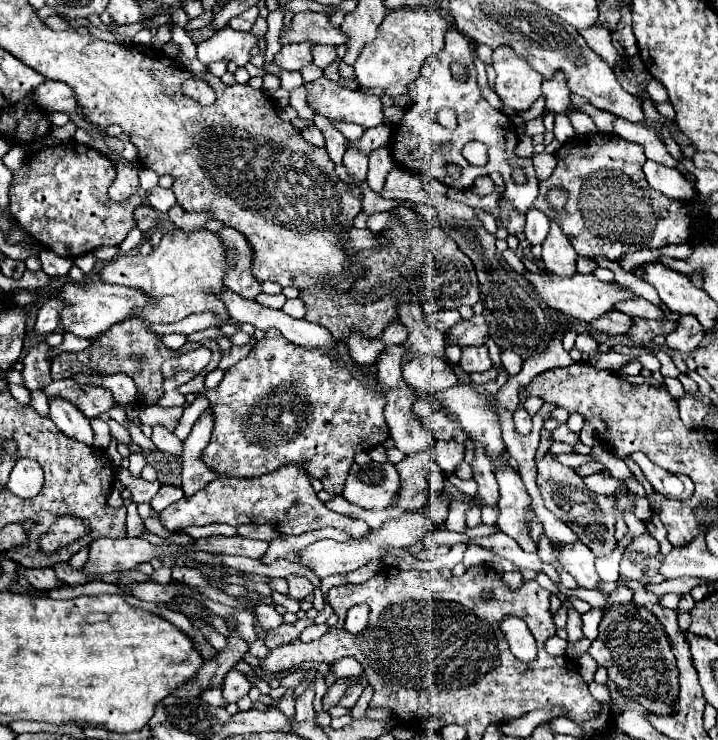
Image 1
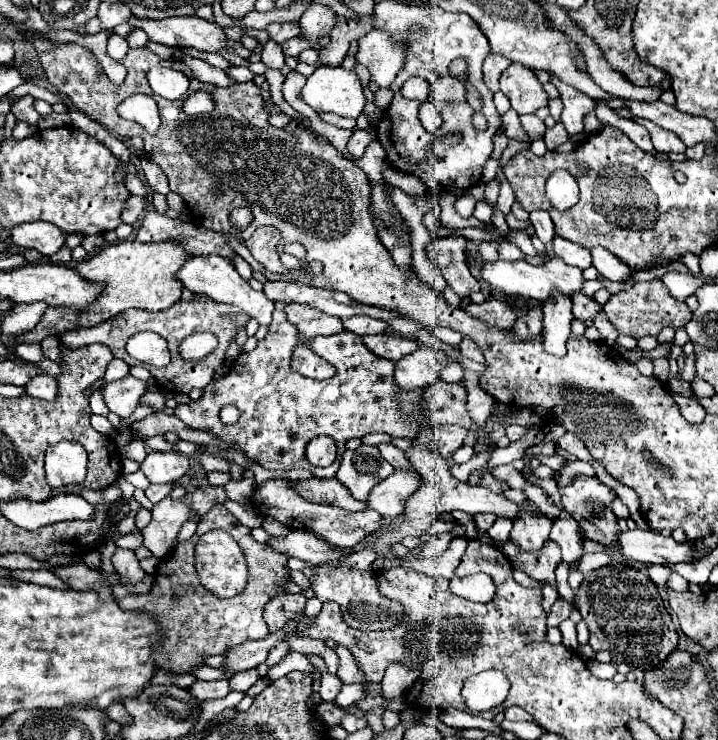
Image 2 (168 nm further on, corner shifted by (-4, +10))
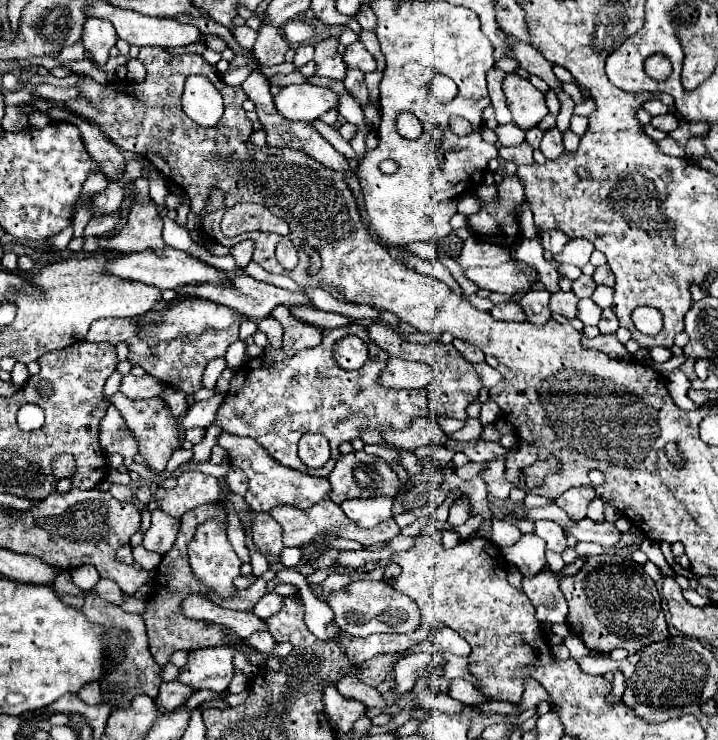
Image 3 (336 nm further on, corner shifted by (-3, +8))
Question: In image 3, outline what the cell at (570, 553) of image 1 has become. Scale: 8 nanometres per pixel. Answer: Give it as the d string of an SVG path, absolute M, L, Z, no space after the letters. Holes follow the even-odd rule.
M537 520L535 522L535 534L547 542L547 548L551 548L551 550L555 550L559 554L567 548L565 534L563 534L563 530L561 530L561 526L557 522Z

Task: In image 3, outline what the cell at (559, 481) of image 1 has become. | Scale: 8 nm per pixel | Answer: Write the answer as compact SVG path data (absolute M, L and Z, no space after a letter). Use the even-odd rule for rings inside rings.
M579 486L579 488L569 488L567 492L563 492L563 494L555 500L555 504L557 504L559 508L563 508L573 522L577 522L577 520L585 518L587 506L591 504L593 498L595 498L595 490L593 490L593 488Z

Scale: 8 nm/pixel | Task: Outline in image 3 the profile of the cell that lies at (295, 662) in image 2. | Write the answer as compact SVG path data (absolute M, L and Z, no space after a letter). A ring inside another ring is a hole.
M253 632L249 636L249 644L253 644L253 648L257 648L259 652L271 652L275 648L275 640L271 638L269 632Z

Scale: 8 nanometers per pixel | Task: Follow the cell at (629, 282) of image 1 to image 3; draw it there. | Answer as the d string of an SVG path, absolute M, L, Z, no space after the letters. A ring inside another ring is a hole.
M581 274L581 276L573 282L573 292L575 292L579 298L591 296L593 290L595 290L595 282L593 282L593 280L587 282L587 276L585 276L585 274Z

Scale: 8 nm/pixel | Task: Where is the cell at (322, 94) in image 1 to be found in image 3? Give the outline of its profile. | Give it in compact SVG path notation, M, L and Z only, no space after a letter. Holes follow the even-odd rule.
M315 84L285 86L273 98L273 102L277 112L285 120L303 120L303 122L313 122L321 114L339 104L337 94L331 88Z

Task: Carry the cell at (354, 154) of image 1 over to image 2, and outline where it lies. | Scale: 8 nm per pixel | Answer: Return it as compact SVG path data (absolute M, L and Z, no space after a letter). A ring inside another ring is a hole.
M366 128L366 130L354 130L354 134L348 140L348 150L350 154L354 154L356 158L360 158L366 150L366 146L370 142L376 140L376 130L374 128Z

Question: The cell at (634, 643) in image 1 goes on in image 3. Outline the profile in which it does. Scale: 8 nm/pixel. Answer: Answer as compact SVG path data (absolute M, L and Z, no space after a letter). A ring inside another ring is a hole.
M585 556L583 560L575 576L561 580L561 592L569 606L567 624L589 650L603 654L625 648L633 654L669 636L659 592L641 564L621 556Z

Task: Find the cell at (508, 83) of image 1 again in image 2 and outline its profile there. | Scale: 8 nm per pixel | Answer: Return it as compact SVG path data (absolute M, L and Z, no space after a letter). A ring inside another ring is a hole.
M510 64L502 72L500 90L506 94L518 114L530 114L548 104L548 94L544 92L536 74L522 64Z

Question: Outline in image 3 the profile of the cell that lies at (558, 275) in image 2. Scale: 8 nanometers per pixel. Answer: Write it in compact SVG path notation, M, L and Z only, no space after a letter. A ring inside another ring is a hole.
M513 260L495 268L467 268L465 276L479 288L501 292L507 296L513 296L517 292L531 292L533 282L537 280L535 270L527 276L519 270L519 266Z

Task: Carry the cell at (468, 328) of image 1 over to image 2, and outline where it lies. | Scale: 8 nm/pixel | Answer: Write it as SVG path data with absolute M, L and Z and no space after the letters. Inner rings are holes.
M492 298L492 300L486 300L486 302L482 302L482 304L472 304L472 302L470 302L468 306L464 306L464 310L466 310L470 316L486 322L488 326L500 328L502 332L504 332L504 330L510 330L510 328L514 326L514 322L516 322L514 310L512 310L508 304L504 304L504 302L500 302L500 300L494 300L494 298Z

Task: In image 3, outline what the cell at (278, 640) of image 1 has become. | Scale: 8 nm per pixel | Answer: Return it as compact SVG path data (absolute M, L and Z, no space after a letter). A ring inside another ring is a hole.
M267 592L267 594L259 600L259 604L253 608L253 614L259 616L259 618L269 618L269 616L273 616L279 608L281 608L281 596Z

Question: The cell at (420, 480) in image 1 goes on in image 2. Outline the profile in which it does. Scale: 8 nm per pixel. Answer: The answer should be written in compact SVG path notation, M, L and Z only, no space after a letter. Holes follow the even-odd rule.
M412 468L396 470L392 476L382 480L366 500L368 508L380 512L386 518L394 518L402 510L402 502L414 494L420 486L420 474Z

